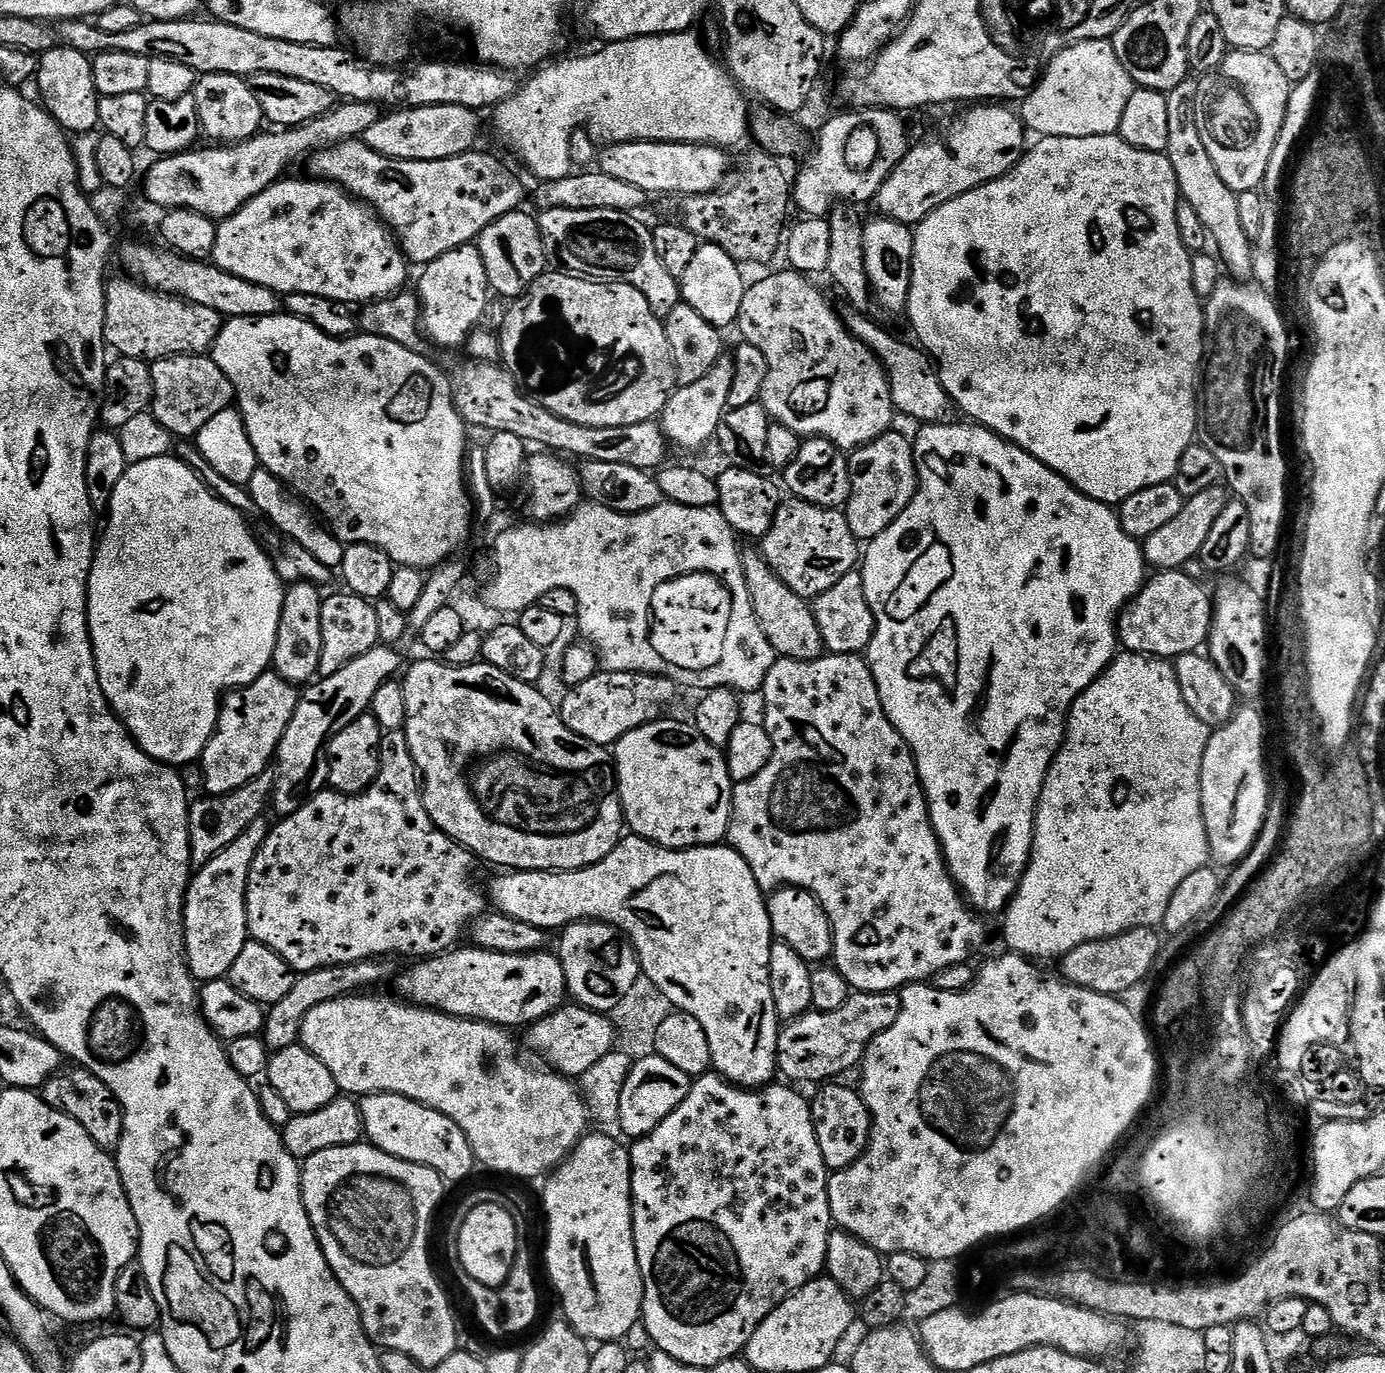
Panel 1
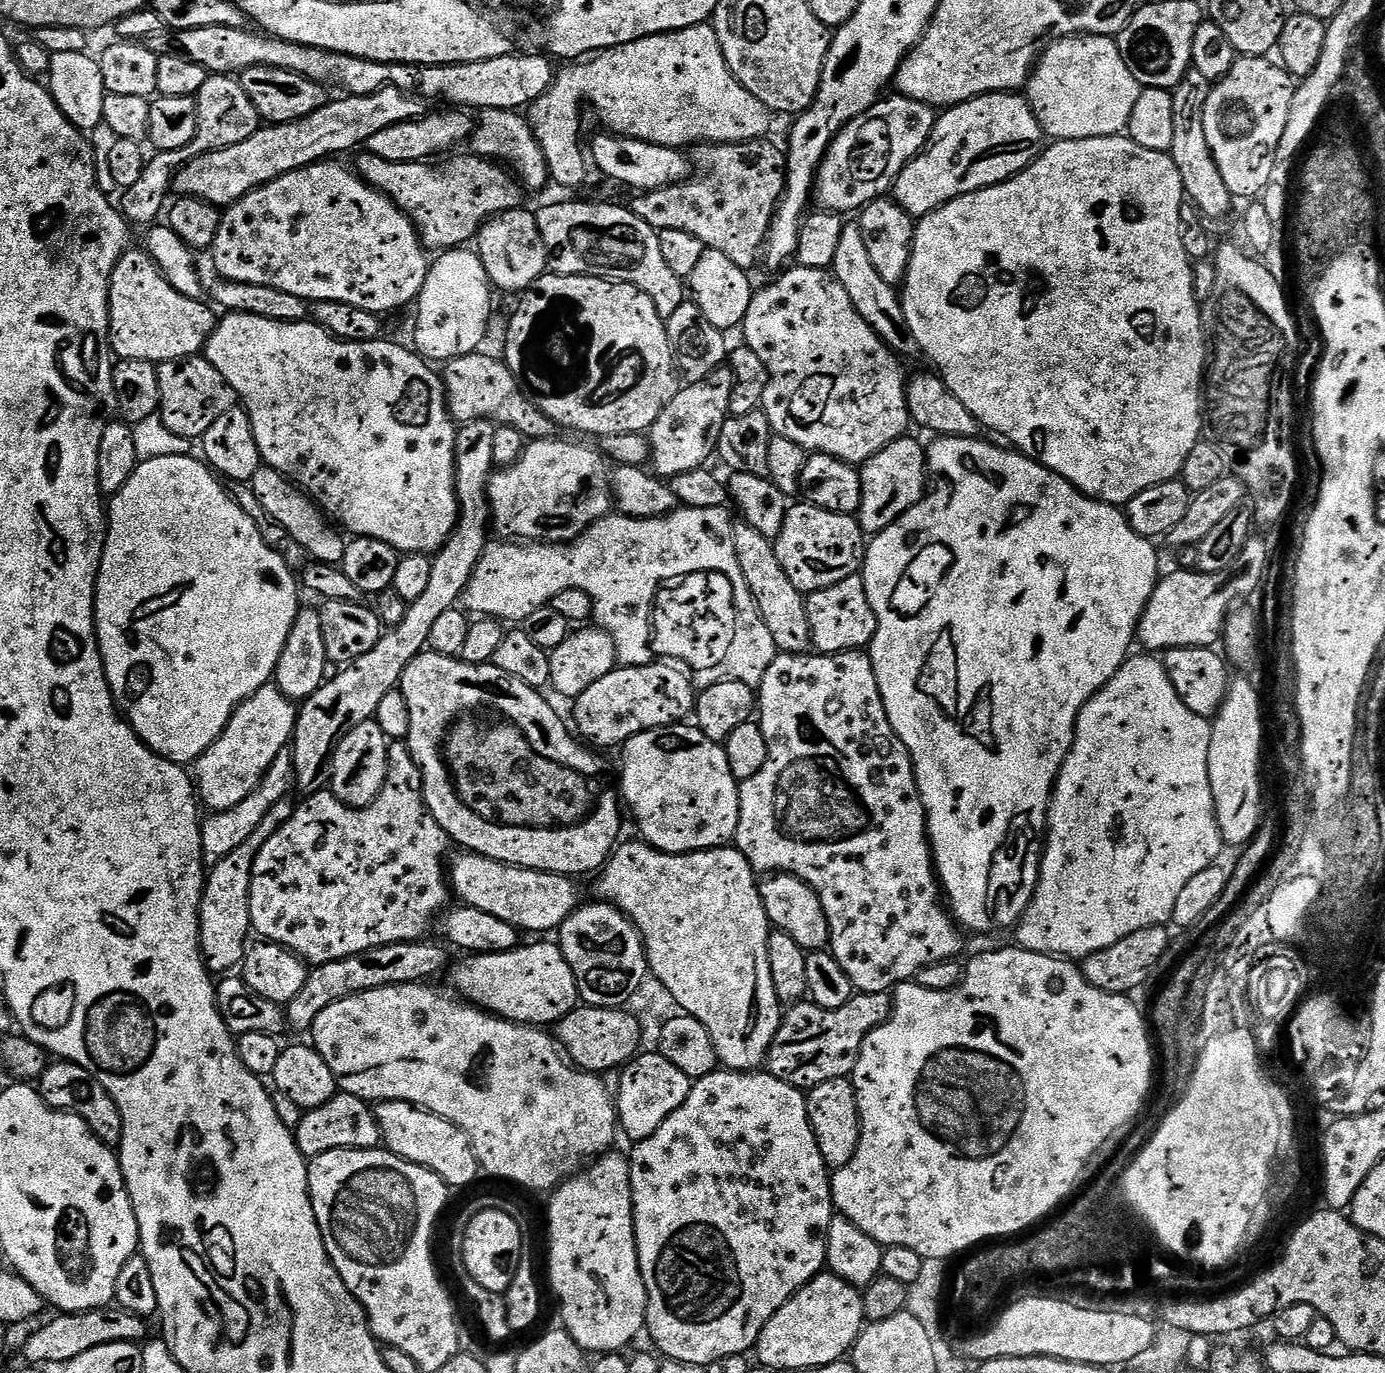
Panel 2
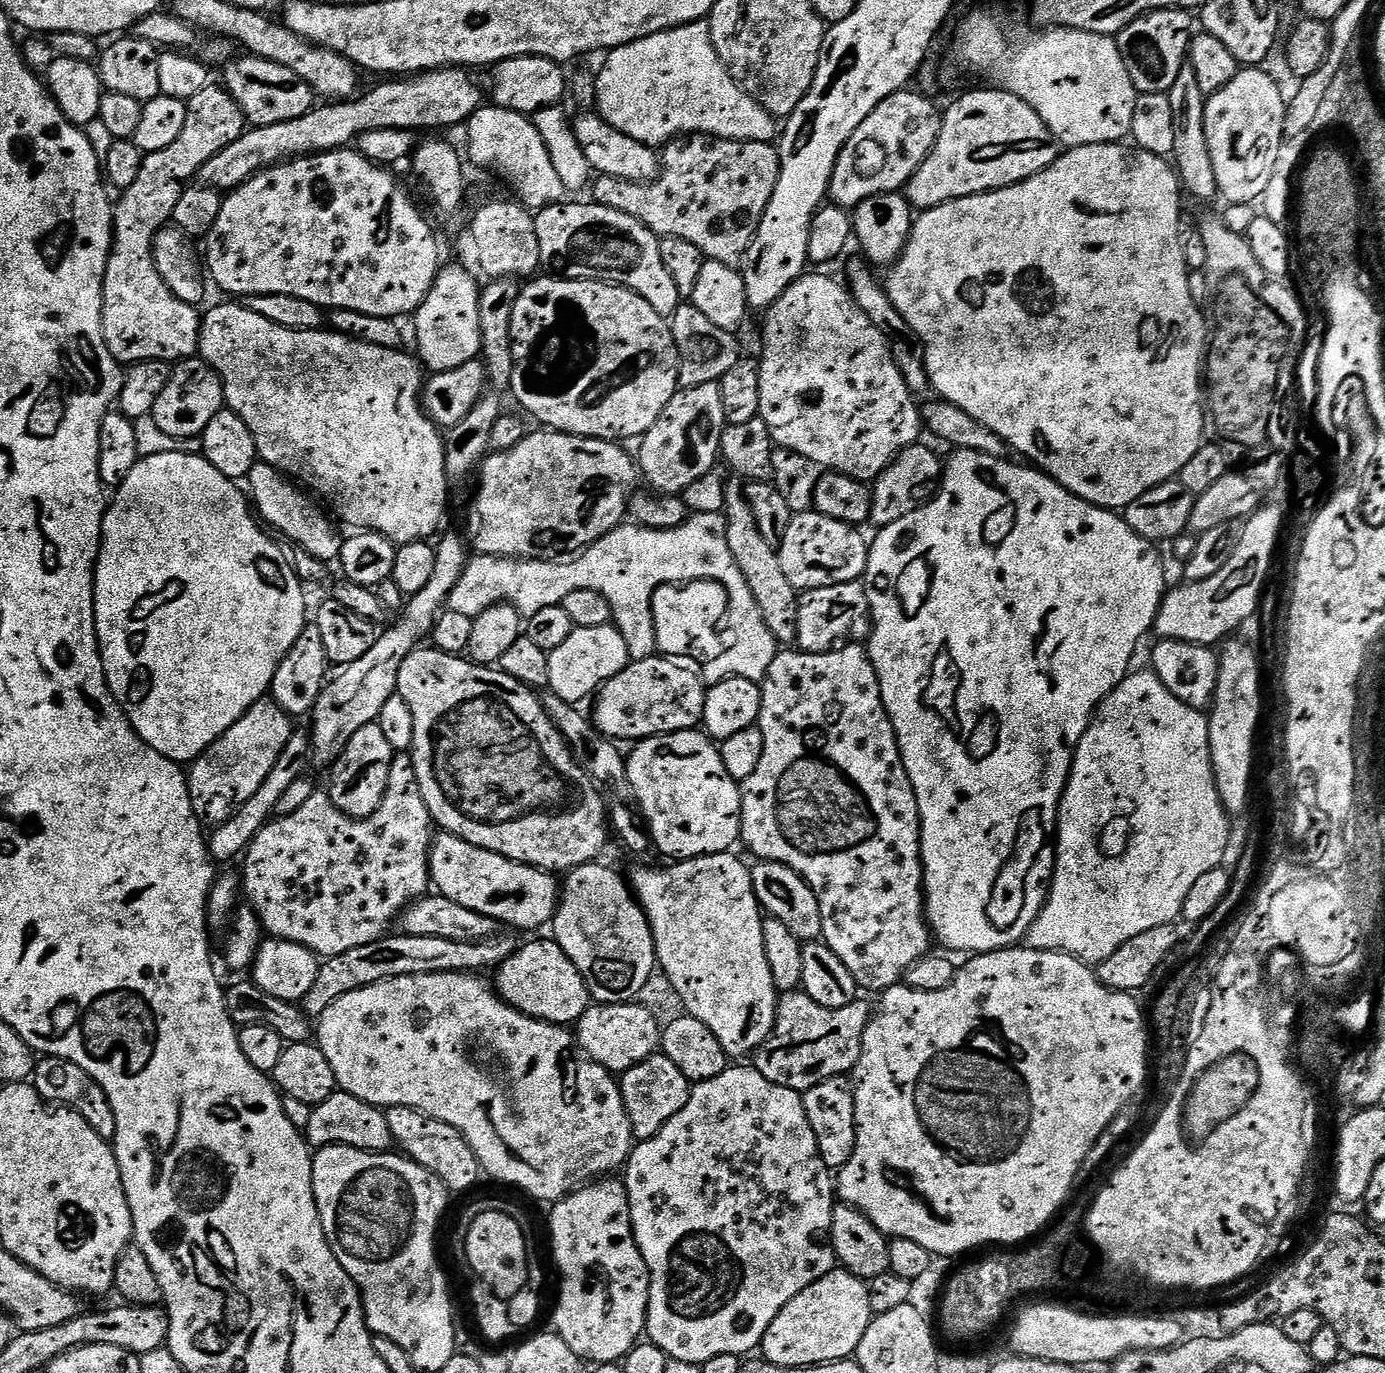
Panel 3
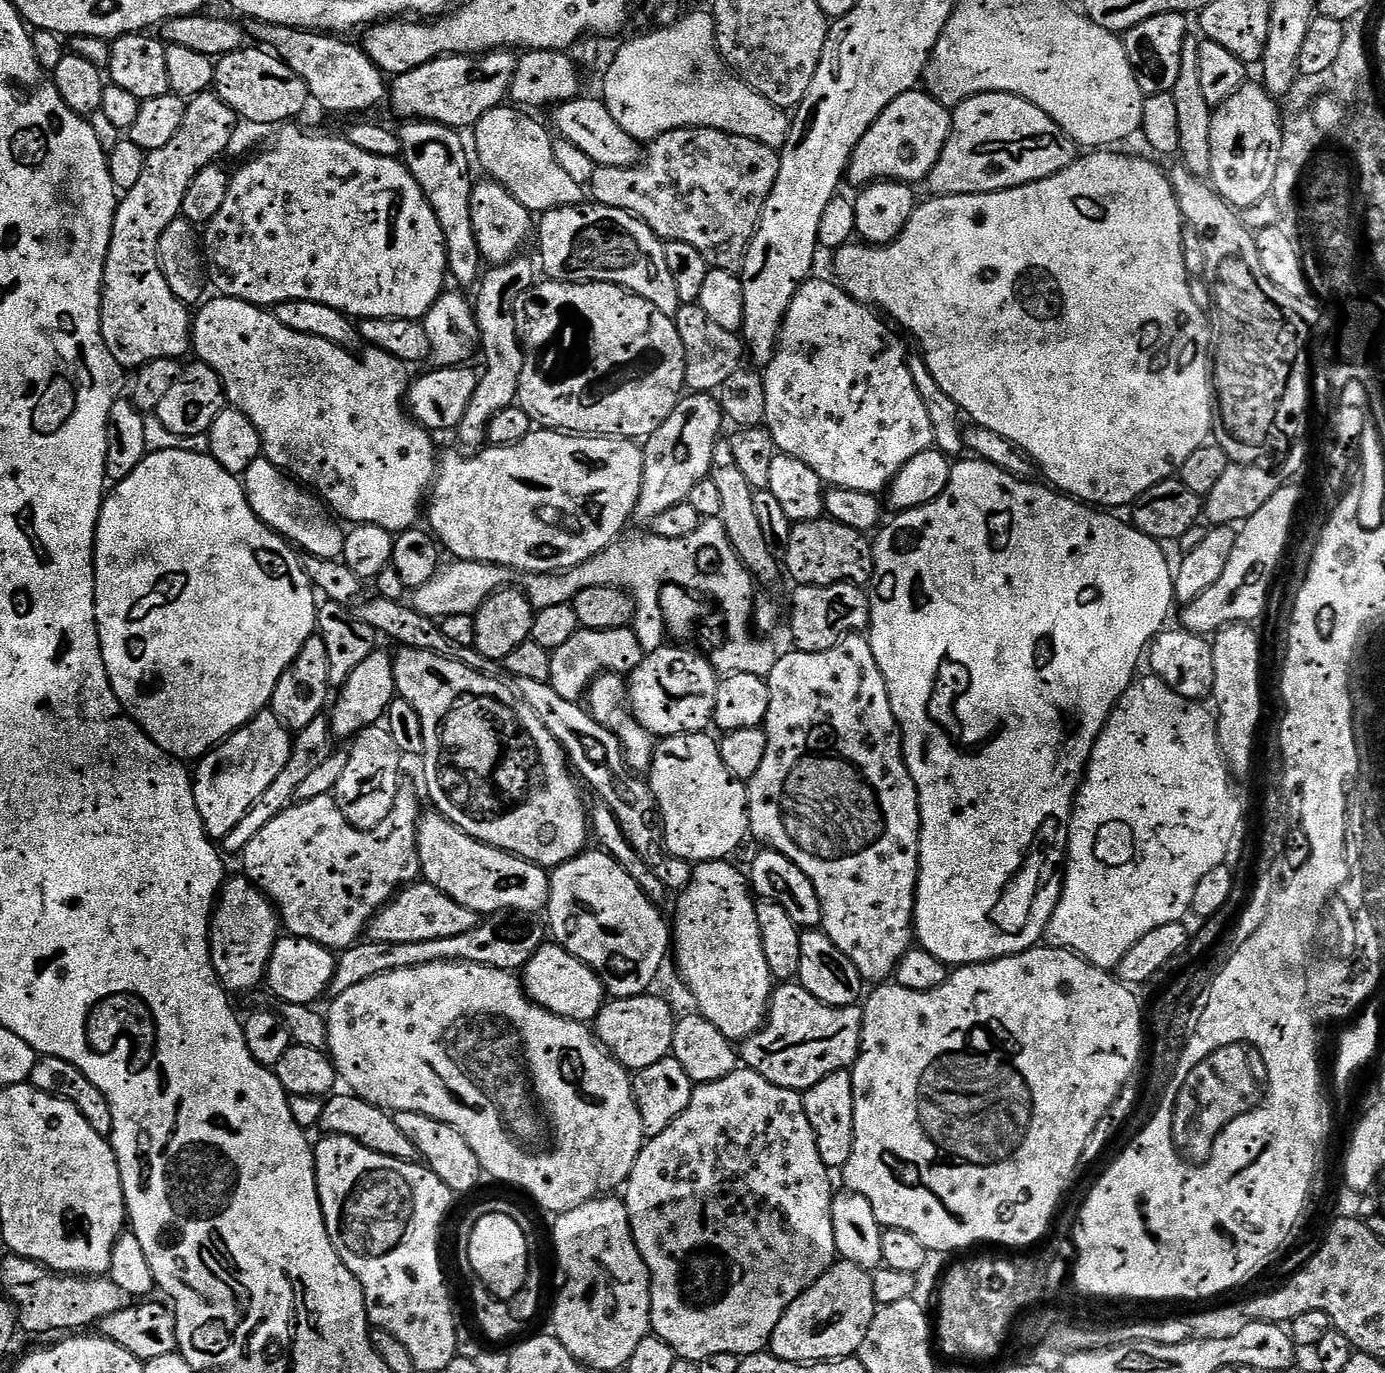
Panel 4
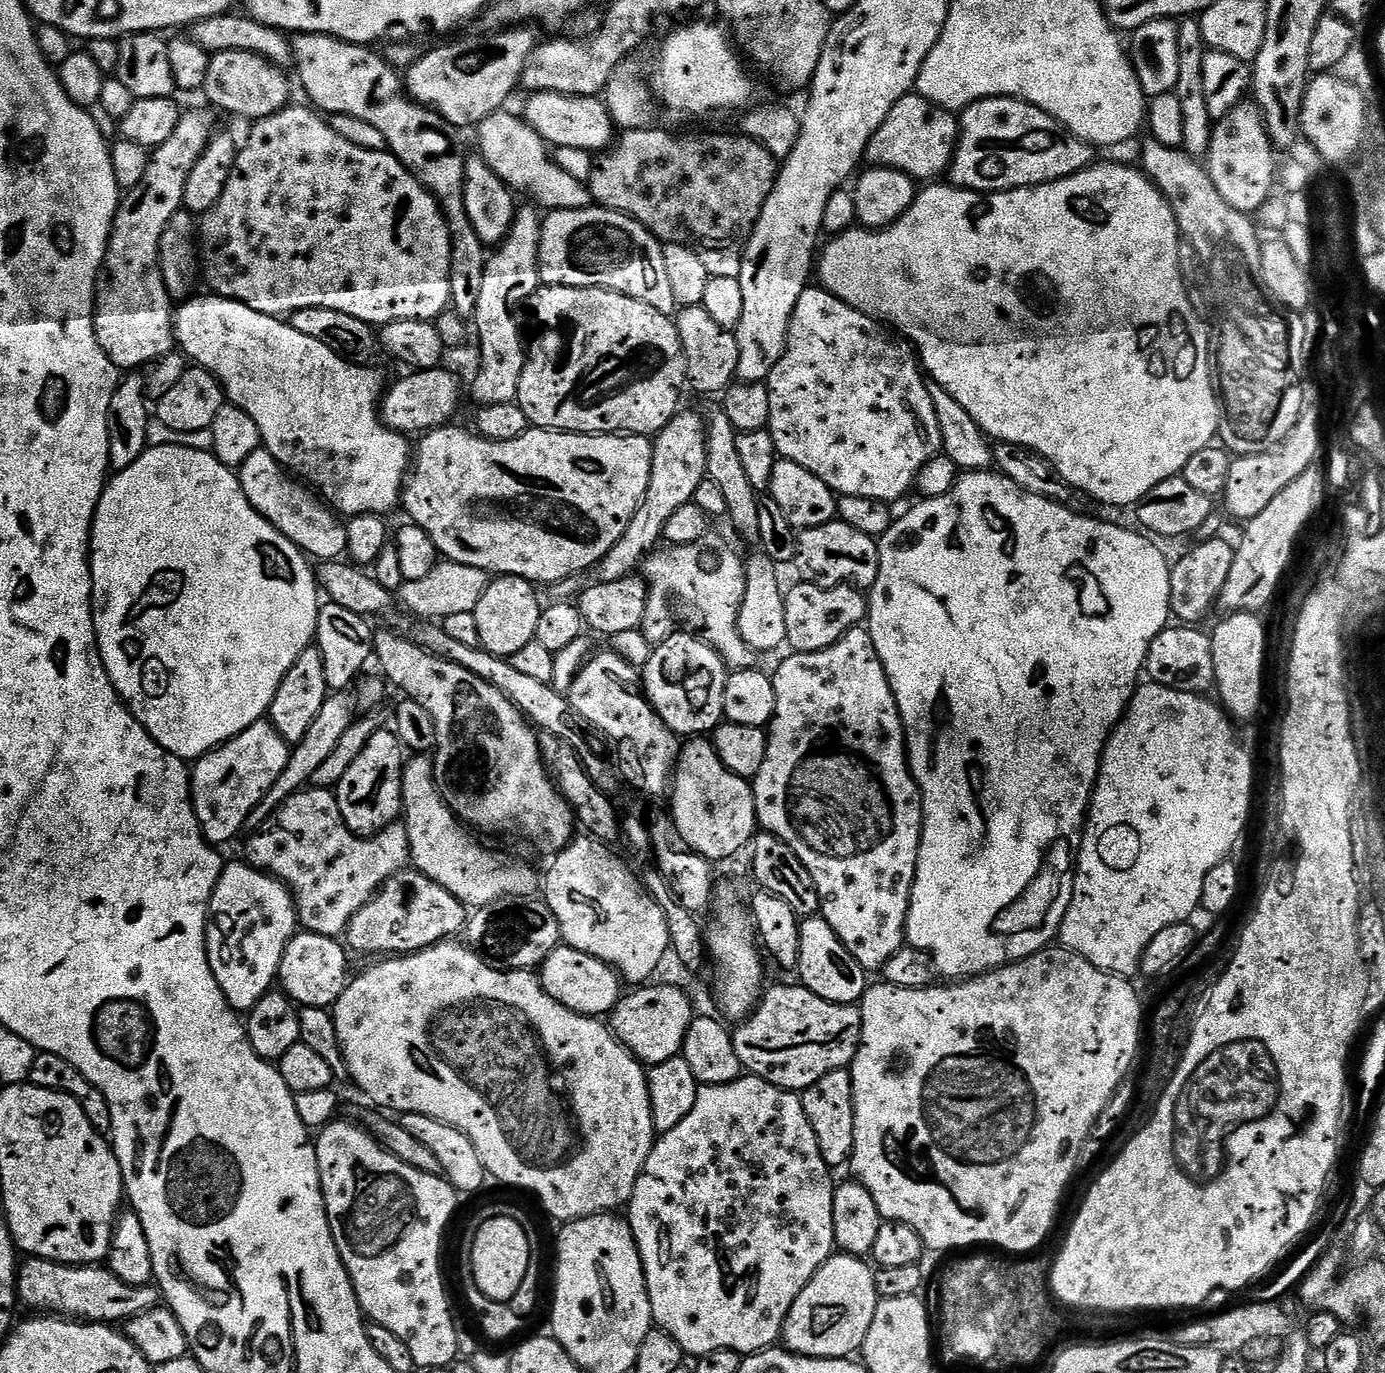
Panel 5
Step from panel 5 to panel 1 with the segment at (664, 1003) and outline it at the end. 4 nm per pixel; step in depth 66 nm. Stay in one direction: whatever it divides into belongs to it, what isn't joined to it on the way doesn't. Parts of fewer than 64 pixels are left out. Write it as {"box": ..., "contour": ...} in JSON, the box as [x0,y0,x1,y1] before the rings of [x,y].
{"box":[527,1002,618,1078],"contour":[[[575,1002],[565,1003],[564,1007],[543,1016],[527,1029],[528,1044],[540,1056],[548,1059],[547,1067],[561,1076],[579,1078],[590,1070],[596,1062],[602,1062],[617,1047],[618,1033],[611,1019],[603,1012],[592,1012],[581,1008]]]}

